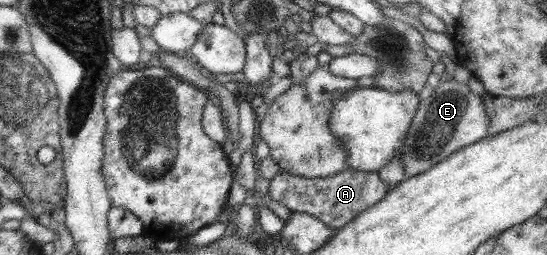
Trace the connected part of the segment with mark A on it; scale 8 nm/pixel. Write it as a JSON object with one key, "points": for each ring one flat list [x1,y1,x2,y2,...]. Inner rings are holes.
{"points":[[347,167,323,178,305,178,279,172,270,180,266,198,281,204,291,213,299,212,313,216,329,229,336,231,363,210,377,204,388,190,387,184,383,184,376,172,361,172]]}

